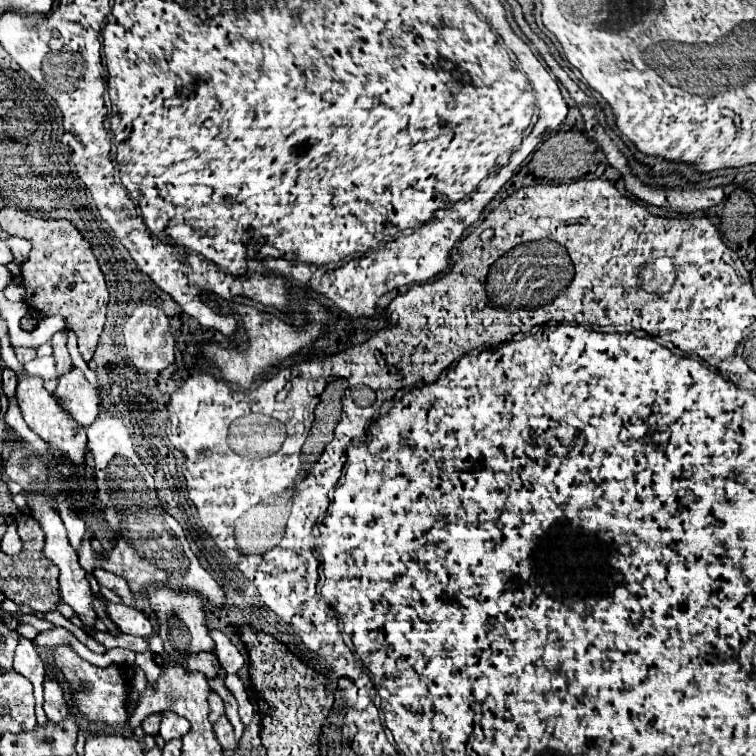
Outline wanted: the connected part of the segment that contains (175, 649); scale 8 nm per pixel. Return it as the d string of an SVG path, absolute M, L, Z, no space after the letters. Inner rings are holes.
M150 586L148 588L150 596L150 606L158 616L160 622L160 638L164 642L164 650L174 656L176 660L184 662L190 654L198 652L214 652L216 644L208 634L206 620L204 620L204 604L194 592L174 592L170 588L160 588L160 586Z

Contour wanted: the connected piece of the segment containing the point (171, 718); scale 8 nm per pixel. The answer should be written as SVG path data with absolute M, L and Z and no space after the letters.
M164 712L160 725L160 736L164 738L164 742L170 742L174 738L182 738L188 732L190 732L188 720L184 720L182 716L176 716L174 712Z

